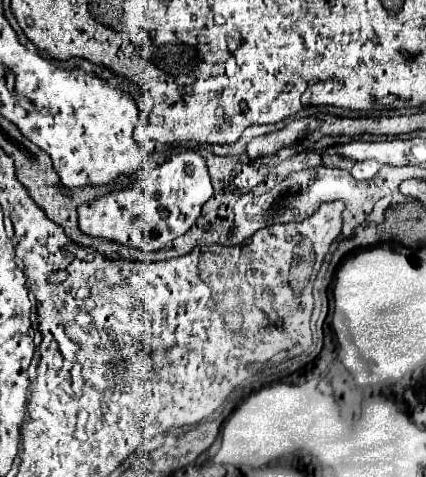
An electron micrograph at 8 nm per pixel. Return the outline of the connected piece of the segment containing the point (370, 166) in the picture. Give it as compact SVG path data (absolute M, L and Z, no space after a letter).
M364 160L364 162L356 162L354 168L350 170L350 174L358 180L368 180L368 178L374 178L376 172L380 170L380 164L374 162L374 160Z

